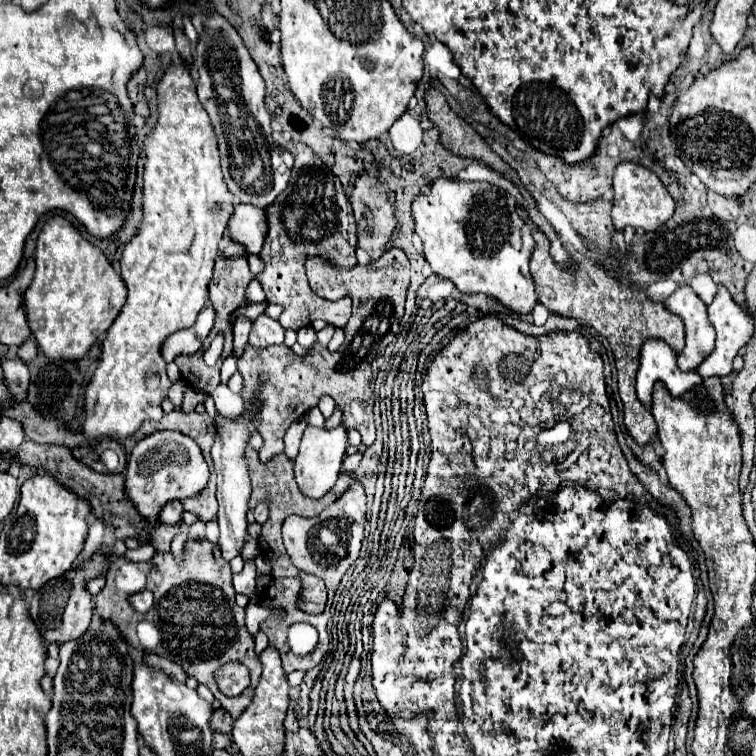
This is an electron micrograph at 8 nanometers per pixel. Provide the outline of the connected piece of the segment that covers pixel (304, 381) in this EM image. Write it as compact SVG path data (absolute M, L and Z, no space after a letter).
M391 248L381 258L373 260L371 264L367 264L367 266L357 264L355 268L345 270L345 272L341 272L341 270L337 272L323 258L307 258L305 270L307 270L309 286L321 298L341 298L341 296L349 294L353 298L353 314L351 314L351 320L347 322L347 326L343 328L345 342L337 352L325 350L319 342L315 342L311 346L309 354L305 354L305 356L293 354L291 348L287 348L285 344L267 346L267 348L253 348L253 346L245 348L245 354L237 362L239 374L245 380L245 388L241 390L241 398L245 402L245 408L253 408L255 404L259 406L257 408L257 424L259 424L257 432L263 436L263 446L259 450L261 462L267 462L267 460L271 460L271 456L283 452L283 438L281 436L287 432L291 422L301 420L309 408L317 406L317 402L323 394L331 396L335 400L337 408L343 412L341 424L345 428L355 428L361 432L363 446L369 448L375 442L375 424L373 424L375 394L371 388L371 380L373 380L371 366L379 358L379 354L387 348L387 344L395 338L395 334L399 332L399 322L403 316L403 304L405 304L405 292L409 288L409 258L405 256L405 252L401 248Z

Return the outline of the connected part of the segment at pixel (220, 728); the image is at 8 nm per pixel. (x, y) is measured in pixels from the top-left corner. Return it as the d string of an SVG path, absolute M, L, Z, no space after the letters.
M219 708L219 710L213 712L213 720L211 720L211 724L213 724L213 728L215 728L217 732L229 734L231 728L233 728L233 718L229 716L229 712L223 712L223 708Z

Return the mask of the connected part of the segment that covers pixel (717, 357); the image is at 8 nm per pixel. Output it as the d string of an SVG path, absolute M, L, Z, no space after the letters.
M719 286L715 300L707 306L709 310L709 320L717 330L717 346L715 350L701 362L701 366L697 368L697 372L703 378L709 376L727 376L733 370L733 358L739 354L739 350L749 342L749 338L753 336L753 316L749 314L747 308L739 306L733 296L729 294L729 290L725 286Z

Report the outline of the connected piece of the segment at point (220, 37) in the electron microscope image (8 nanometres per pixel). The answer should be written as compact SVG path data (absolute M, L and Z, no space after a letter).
M219 14L209 16L199 44L193 52L195 68L199 72L197 96L211 118L217 136L219 152L223 156L223 180L239 202L257 208L269 206L289 182L293 156L273 144L271 114L265 108L265 82L257 64L249 56L237 30Z

